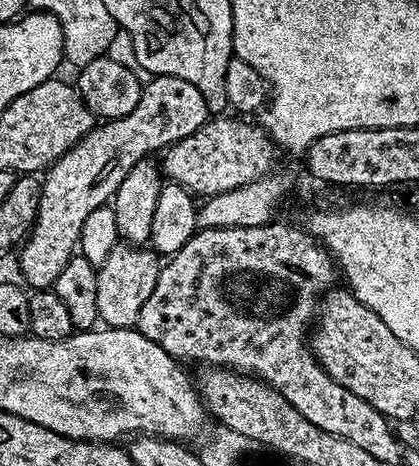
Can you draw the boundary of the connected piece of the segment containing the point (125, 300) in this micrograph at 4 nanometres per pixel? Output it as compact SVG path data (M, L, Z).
M129 244L114 246L108 260L97 267L96 308L101 325L116 330L137 327L140 308L144 308L148 296L152 296L152 288L156 288L159 269L160 258L153 249Z

